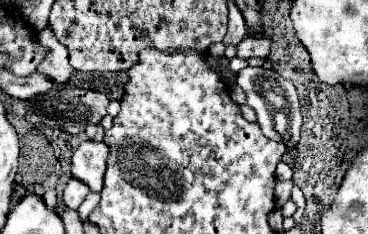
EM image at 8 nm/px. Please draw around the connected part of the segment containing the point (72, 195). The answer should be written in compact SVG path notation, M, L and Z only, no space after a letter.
M70 180L70 182L66 184L64 196L62 196L64 208L66 208L66 210L78 210L86 196L88 196L88 188L84 188L84 184L80 184L78 180Z

